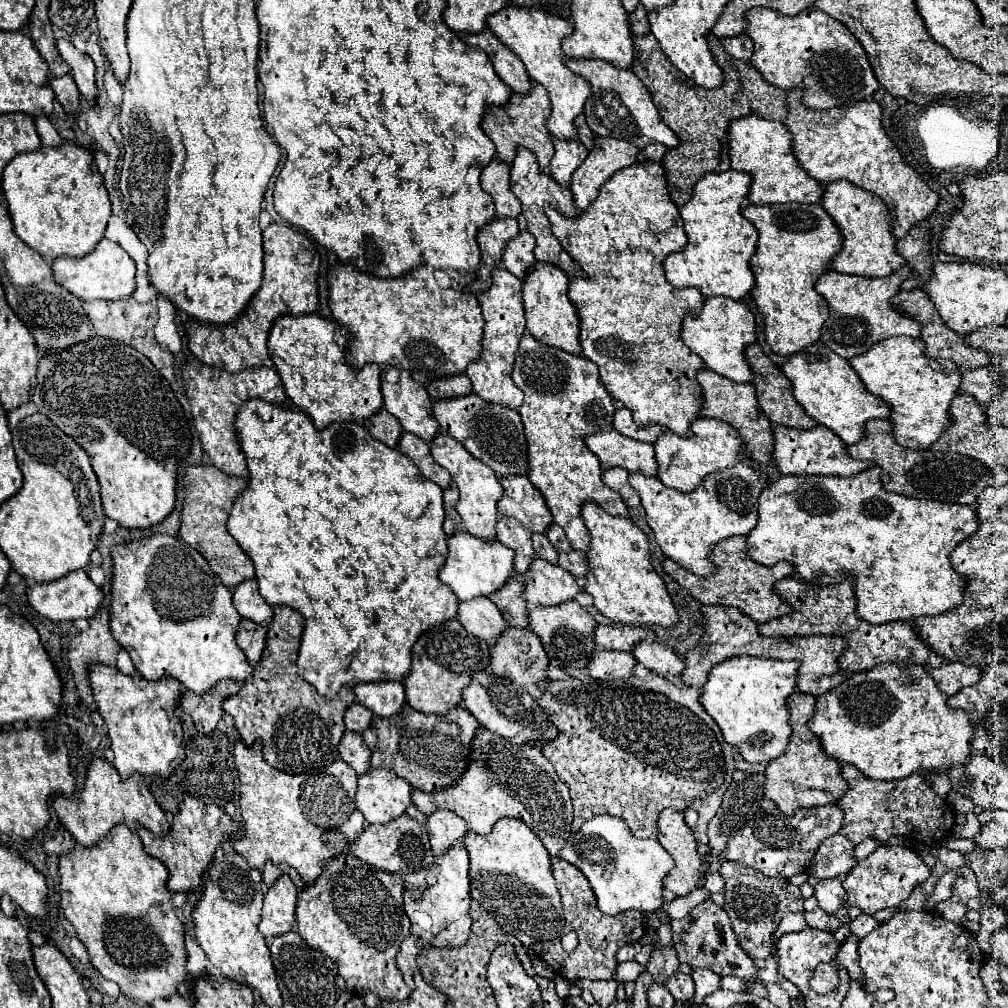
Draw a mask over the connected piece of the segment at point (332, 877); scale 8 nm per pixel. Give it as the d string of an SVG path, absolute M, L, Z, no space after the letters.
M341 854L329 860L323 868L323 874L315 884L309 884L297 902L297 934L315 950L323 952L329 960L335 962L339 974L343 976L347 988L363 996L365 990L375 992L381 1000L397 1000L403 1002L411 994L409 986L403 980L395 964L395 956L399 952L399 944L403 938L411 936L411 924L407 914L403 912L403 878L381 872L353 854Z

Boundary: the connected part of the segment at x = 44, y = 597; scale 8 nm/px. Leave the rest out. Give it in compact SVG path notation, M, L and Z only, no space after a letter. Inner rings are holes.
M85 570L69 572L67 576L49 582L49 584L37 584L27 590L29 604L45 618L49 620L81 620L95 616L95 610L101 608L103 602L103 590L91 582Z

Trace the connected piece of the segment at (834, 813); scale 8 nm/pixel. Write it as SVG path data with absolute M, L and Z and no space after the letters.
M829 804L829 836L839 832L841 820L843 820L843 810L837 804Z

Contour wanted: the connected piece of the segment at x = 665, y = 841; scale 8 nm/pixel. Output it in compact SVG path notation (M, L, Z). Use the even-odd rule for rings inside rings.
M665 808L659 814L659 838L661 846L675 860L675 868L665 876L665 888L677 896L687 896L699 884L699 878L707 874L705 860L697 852L693 830L685 824L683 814Z

